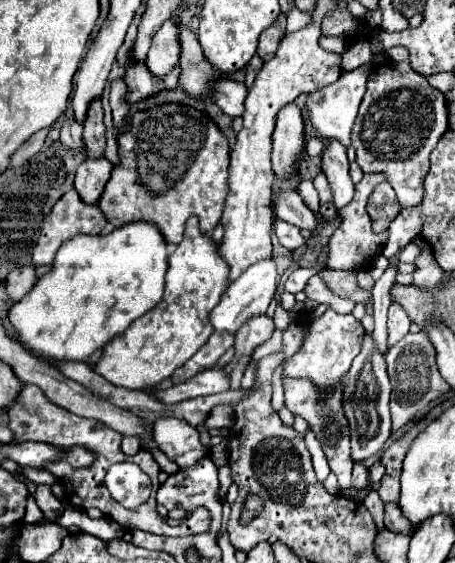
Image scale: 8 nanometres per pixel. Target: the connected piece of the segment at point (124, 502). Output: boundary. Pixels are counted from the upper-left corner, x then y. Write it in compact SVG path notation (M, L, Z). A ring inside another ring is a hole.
M116 463L108 469L106 487L122 507L140 507L150 497L150 479L136 463Z

